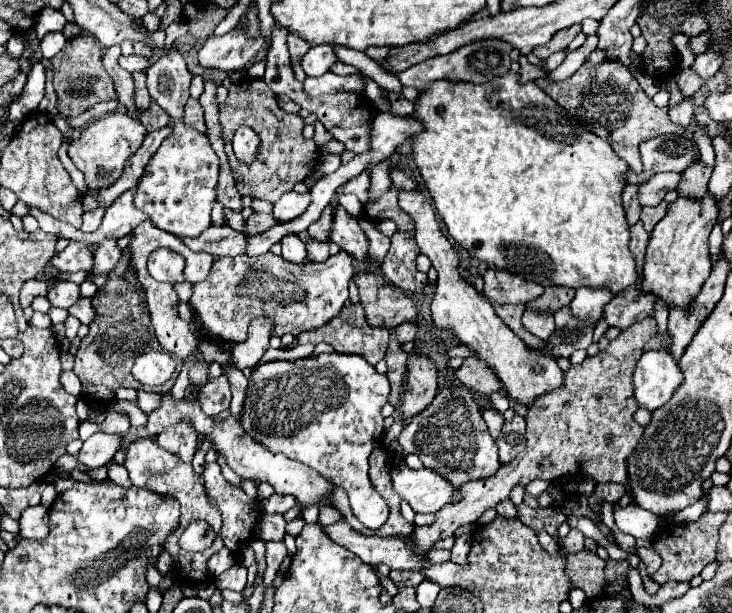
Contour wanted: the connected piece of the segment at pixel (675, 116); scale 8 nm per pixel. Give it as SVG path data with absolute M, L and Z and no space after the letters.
M683 98L683 102L675 108L669 108L669 116L675 124L687 128L691 118L693 118L693 100L691 98Z

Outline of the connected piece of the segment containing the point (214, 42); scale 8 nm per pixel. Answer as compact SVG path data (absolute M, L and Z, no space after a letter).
M231 32L221 38L211 36L199 50L199 64L223 72L243 70L245 64L257 56L263 44L265 40L261 36L255 40L255 44L251 44L251 40L243 40L243 36L231 36Z

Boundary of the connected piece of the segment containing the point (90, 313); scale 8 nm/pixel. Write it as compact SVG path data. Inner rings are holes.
M81 298L75 308L69 308L69 314L75 316L81 324L91 324L91 320L95 318L95 308L89 298Z

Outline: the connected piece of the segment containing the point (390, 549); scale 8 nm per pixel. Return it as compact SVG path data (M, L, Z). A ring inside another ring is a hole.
M345 520L337 522L337 524L331 524L331 526L323 526L323 532L337 544L341 544L343 548L347 548L349 552L357 554L361 560L365 560L367 564L373 564L377 566L379 562L387 564L391 570L421 570L423 568L423 562L425 562L425 556L423 560L415 560L415 556L411 556L411 552L407 552L407 538L403 540L383 540L383 538L367 538L359 532L355 532Z

